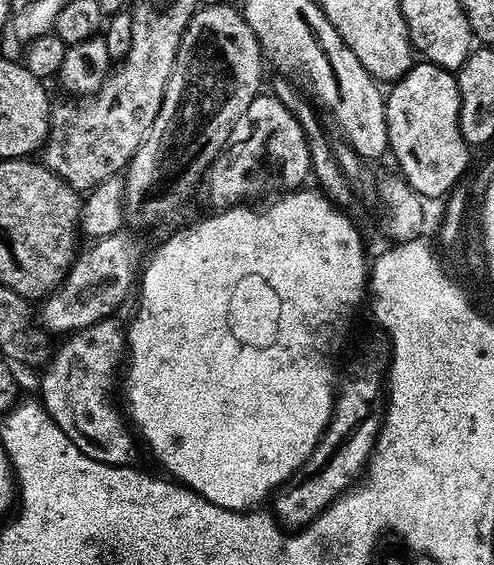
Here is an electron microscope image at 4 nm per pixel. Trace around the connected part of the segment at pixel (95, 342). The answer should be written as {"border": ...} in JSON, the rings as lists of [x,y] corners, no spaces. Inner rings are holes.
{"border":[[[111,316],[91,327],[78,329],[76,333],[68,334],[58,349],[56,346],[43,369],[45,374],[41,377],[39,400],[49,412],[50,419],[64,431],[71,443],[75,443],[75,447],[79,447],[79,451],[83,451],[83,455],[108,465],[129,465],[137,453],[138,442],[119,405],[117,410],[116,403],[109,398],[113,393],[113,380],[116,377],[118,380],[119,370],[127,357],[127,333],[117,320],[116,316]]]}

